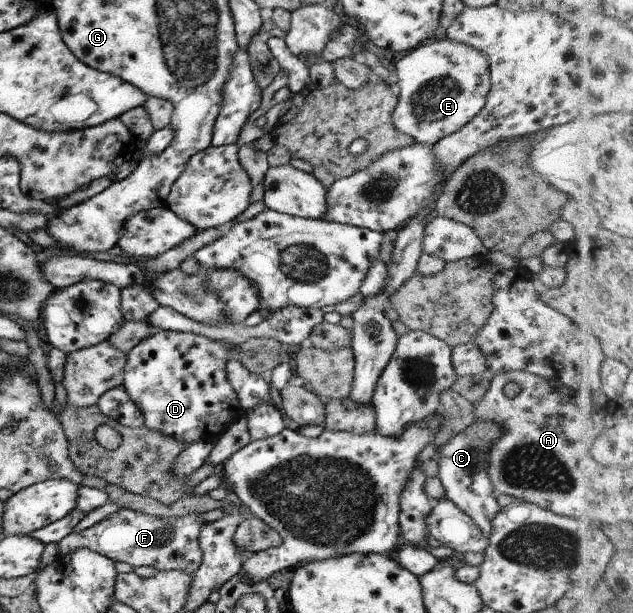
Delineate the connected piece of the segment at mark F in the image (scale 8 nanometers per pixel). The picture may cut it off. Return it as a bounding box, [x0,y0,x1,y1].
[57,507,204,576]

